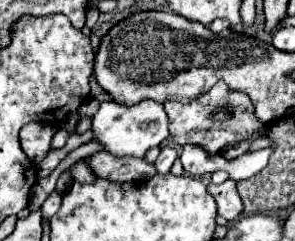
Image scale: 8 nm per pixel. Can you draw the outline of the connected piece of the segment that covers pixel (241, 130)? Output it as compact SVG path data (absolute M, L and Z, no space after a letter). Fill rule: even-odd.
M216 84L212 90L208 90L206 94L198 96L196 100L190 102L166 102L164 110L168 114L170 120L170 136L174 138L176 144L184 146L184 144L200 144L206 148L208 154L218 154L224 146L234 144L242 138L252 136L254 132L258 132L264 124L254 116L254 108L252 102L246 94L242 92L234 92L230 88L226 88L226 84ZM224 108L228 110L228 118L218 122L212 118L214 110Z

